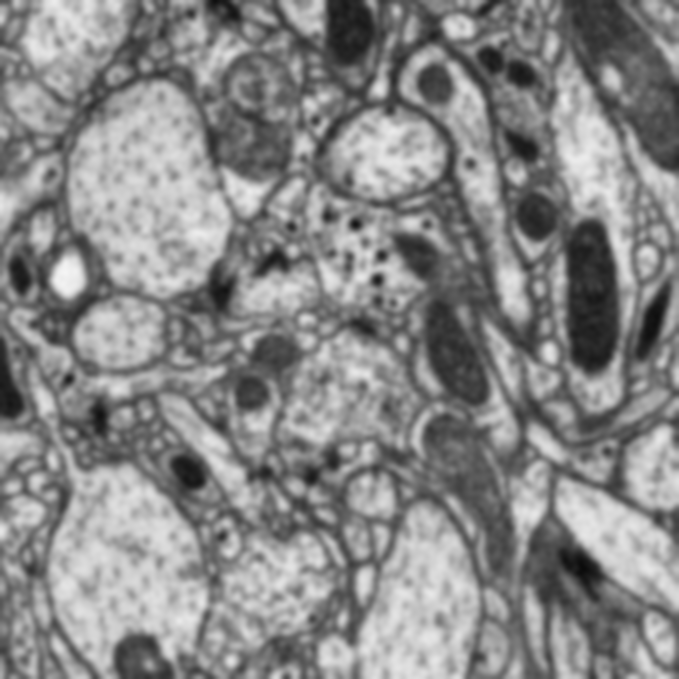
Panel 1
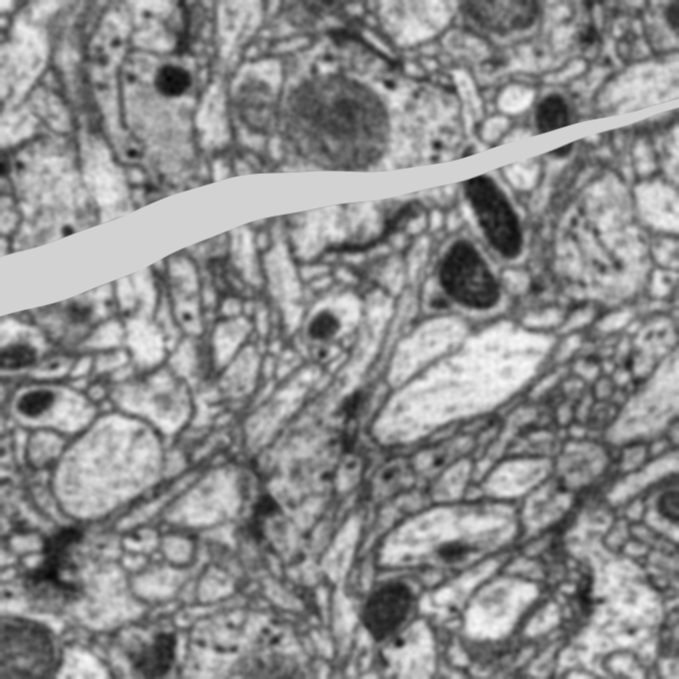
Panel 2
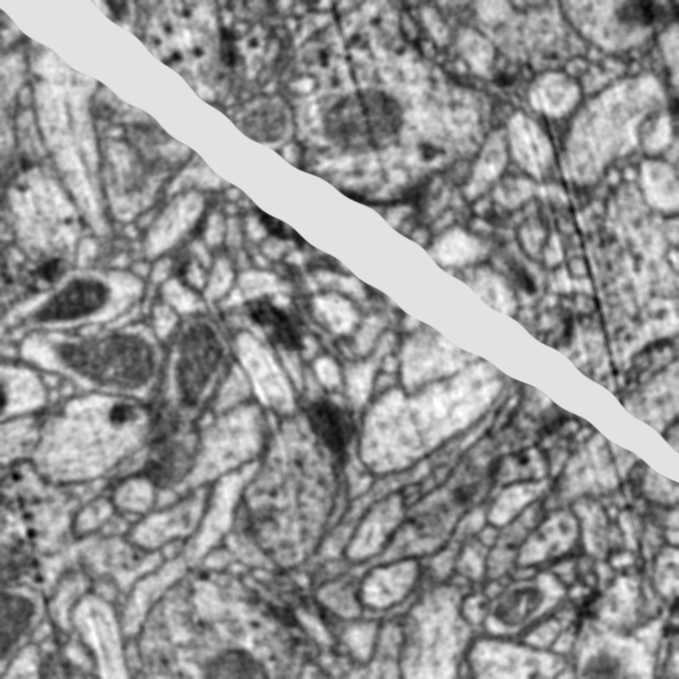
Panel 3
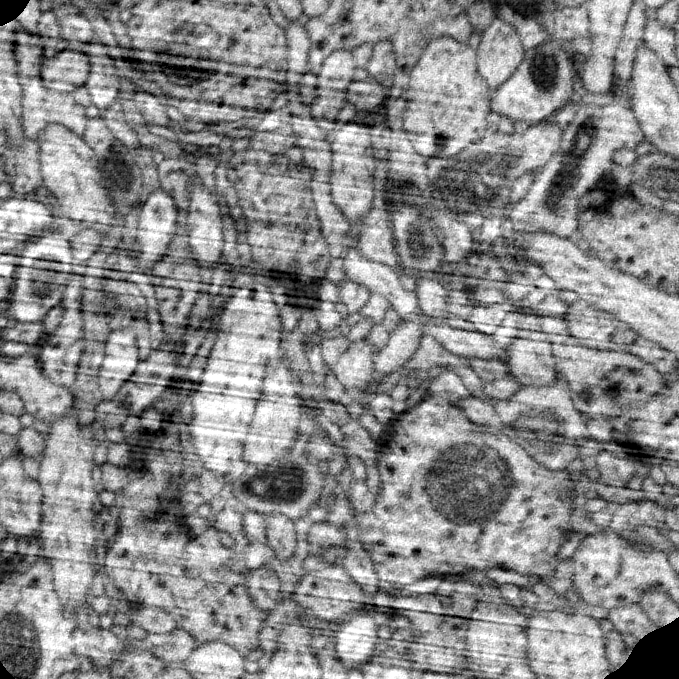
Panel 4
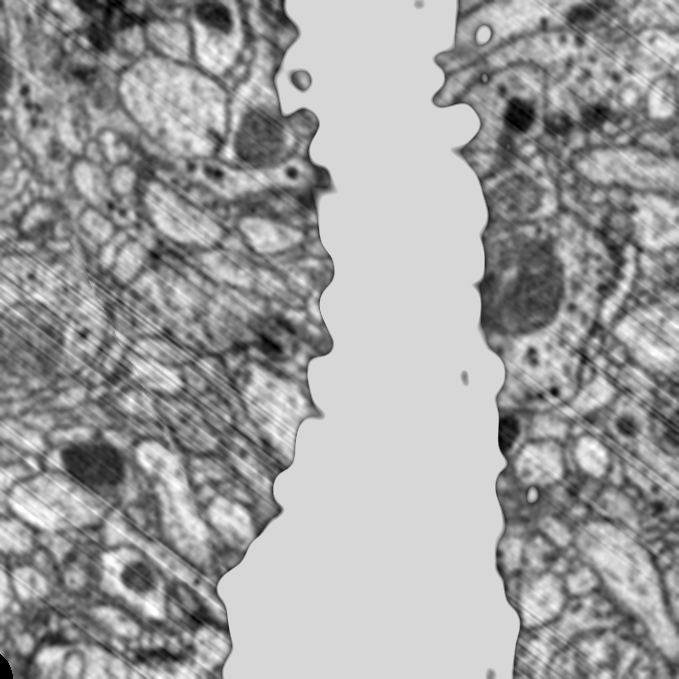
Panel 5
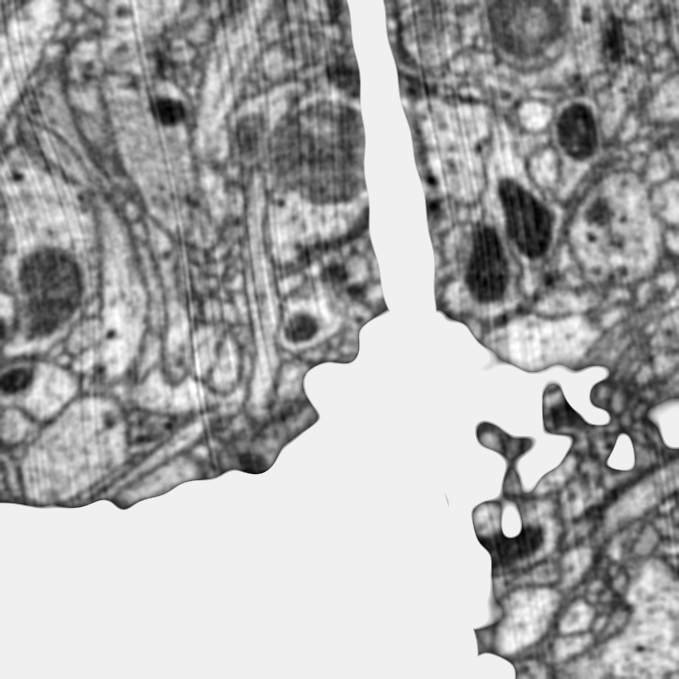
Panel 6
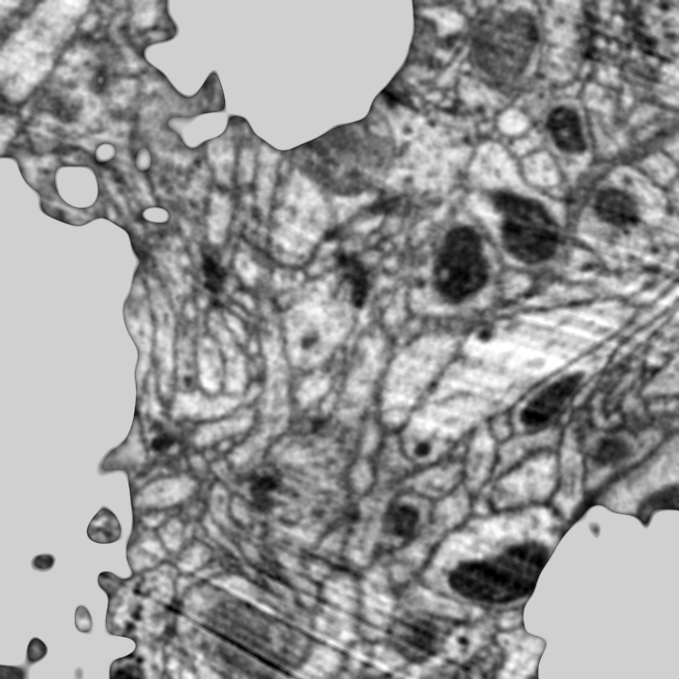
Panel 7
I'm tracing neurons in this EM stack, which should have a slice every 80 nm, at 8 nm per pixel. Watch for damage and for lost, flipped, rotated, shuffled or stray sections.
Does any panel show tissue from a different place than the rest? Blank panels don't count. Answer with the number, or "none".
1

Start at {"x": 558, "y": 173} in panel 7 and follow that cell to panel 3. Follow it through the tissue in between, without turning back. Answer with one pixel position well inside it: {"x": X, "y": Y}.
{"x": 532, "y": 150}

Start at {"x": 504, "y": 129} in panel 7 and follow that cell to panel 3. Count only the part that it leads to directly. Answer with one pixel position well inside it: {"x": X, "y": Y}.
{"x": 555, "y": 94}

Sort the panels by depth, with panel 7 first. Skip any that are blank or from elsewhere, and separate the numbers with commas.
7, 6, 2, 5, 4, 3

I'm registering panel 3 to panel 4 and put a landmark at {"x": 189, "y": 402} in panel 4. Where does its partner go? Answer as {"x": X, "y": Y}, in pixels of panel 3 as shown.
{"x": 488, "y": 427}

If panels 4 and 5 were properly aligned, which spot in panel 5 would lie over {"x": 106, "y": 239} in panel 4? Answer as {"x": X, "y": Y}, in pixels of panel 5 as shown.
{"x": 143, "y": 507}

